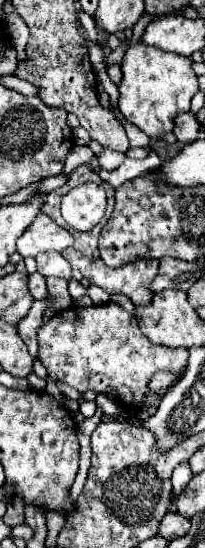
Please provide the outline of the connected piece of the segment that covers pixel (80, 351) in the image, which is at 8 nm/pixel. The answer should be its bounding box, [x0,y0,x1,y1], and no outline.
[37,302,187,410]

